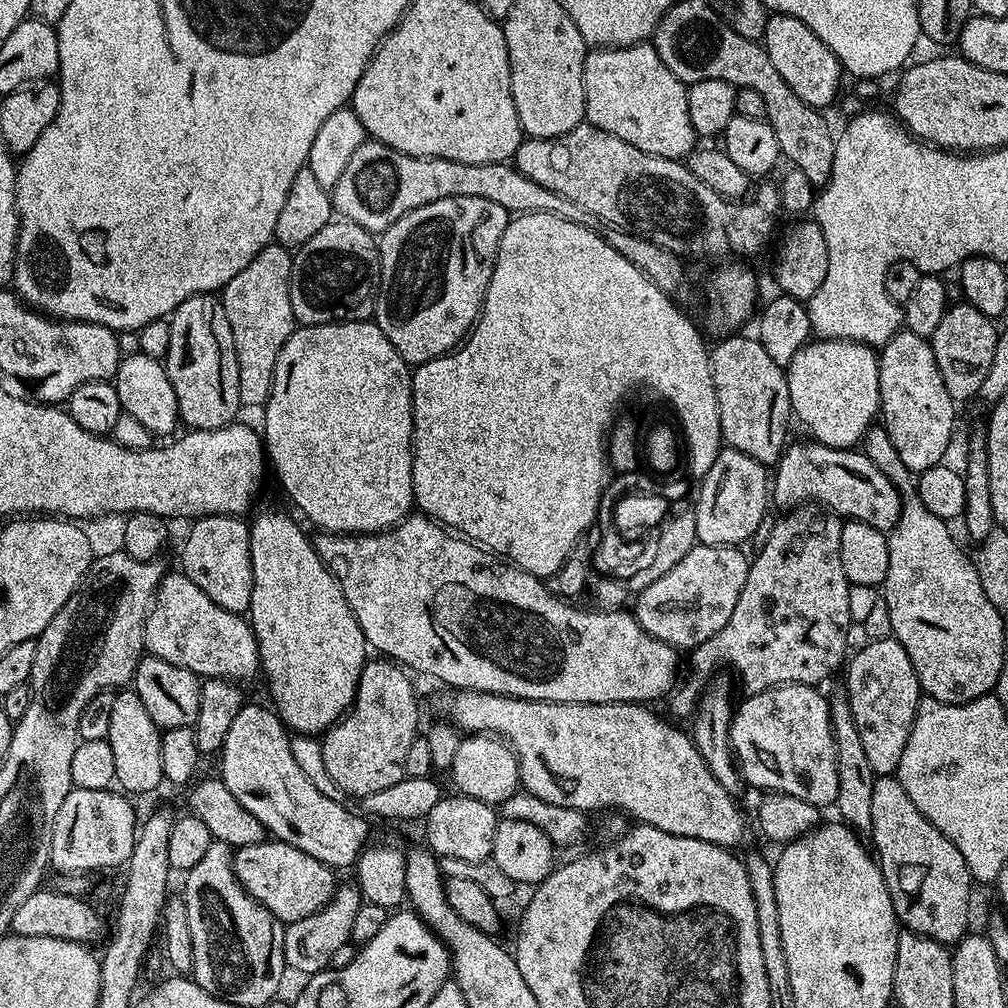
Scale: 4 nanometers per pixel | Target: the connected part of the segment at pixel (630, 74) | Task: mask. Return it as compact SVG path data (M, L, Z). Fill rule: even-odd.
M641 42L625 48L592 48L584 60L584 115L587 123L606 130L622 142L630 142L646 154L683 161L697 147L698 137L690 122L688 89L662 62L651 43Z

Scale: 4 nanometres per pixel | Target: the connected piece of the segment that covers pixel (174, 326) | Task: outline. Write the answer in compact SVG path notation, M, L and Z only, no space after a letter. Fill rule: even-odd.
M201 294L186 298L172 312L168 320L170 326L170 346L163 358L164 369L174 388L174 398L178 400L180 419L192 430L214 430L225 428L237 419L236 411L241 411L238 394L238 358L234 346L234 334L226 318L224 301L216 294Z

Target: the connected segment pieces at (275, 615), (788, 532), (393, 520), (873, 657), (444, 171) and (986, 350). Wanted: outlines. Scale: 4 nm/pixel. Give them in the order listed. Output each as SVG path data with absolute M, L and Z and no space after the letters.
M264 512L261 516L251 517L248 529L248 541L250 542L250 558L252 559L252 573L254 574L254 590L250 594L250 606L247 615L250 617L252 633L256 635L258 650L260 651L260 666L262 676L268 679L268 692L272 695L271 707L277 716L284 721L285 728L296 734L316 736L323 734L351 708L356 697L358 678L362 674L366 661L370 656L370 649L364 639L362 630L358 626L358 618L350 610L338 582L332 577L332 572L316 553L315 543L287 516L284 512Z
M801 506L781 516L784 517L769 530L764 549L757 554L756 560L754 556L749 563L746 586L742 586L742 594L738 594L730 622L726 622L718 634L691 649L688 677L685 680L683 677L682 683L668 693L666 703L677 721L687 721L696 715L696 703L700 701L704 688L721 670L735 673L739 687L741 684L748 696L765 692L767 688L776 688L780 684L820 686L823 680L830 679L839 668L841 671L850 652L848 631L854 628L850 618L850 585L846 570L842 570L841 521L820 506Z
M371 319L347 320L341 324L309 324L297 327L291 338L282 346L278 362L274 366L274 382L268 403L262 409L264 428L262 439L266 449L266 460L276 471L280 484L292 504L324 534L371 534L385 532L400 523L413 511L412 498L412 372L400 357L398 350L382 334L382 330Z
M895 638L887 639L872 640L865 648L857 652L855 649L846 664L846 695L854 714L854 726L858 726L862 747L866 749L866 759L877 776L895 773L902 758L902 750L906 750L912 724L916 721L916 707L922 697L918 674L914 674L910 654L902 650Z
M371 138L365 139L364 144L358 146L358 150L354 150L346 171L342 173L342 178L338 178L338 182L330 190L330 195L335 211L343 219L354 222L373 234L382 234L394 222L398 222L398 218L410 214L410 210L418 210L418 206L426 206L430 202L438 202L442 198L451 196L486 198L486 202L498 202L498 206L502 206L510 214L549 212L575 224L584 224L591 229L595 229L598 224L594 214L582 210L582 206L574 206L570 198L562 198L562 194L546 190L546 186L538 186L538 182L530 182L530 178L523 176L511 163L463 164L453 160L443 160L437 156L411 156L402 154L385 144L379 144Z
M956 302L948 307L946 314L942 314L942 322L938 322L938 330L934 330L930 343L942 382L946 382L946 390L950 390L952 400L963 402L971 396L979 397L982 382L986 382L986 370L990 370L990 362L994 362L997 335L993 317L982 314L982 310L973 304Z

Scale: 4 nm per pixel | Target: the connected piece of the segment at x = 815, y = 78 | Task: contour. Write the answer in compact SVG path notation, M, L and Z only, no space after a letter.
M769 15L762 46L770 62L774 62L774 70L778 70L778 74L786 78L786 86L790 86L790 90L794 90L794 94L798 94L802 102L821 110L827 109L827 104L837 103L841 95L840 63L830 46L826 46L826 42L822 42L822 38L818 38L818 34L810 30L810 26L793 16Z

